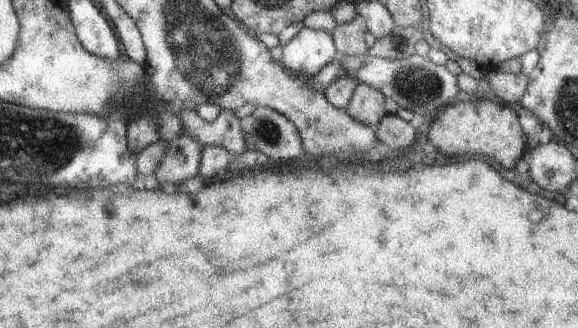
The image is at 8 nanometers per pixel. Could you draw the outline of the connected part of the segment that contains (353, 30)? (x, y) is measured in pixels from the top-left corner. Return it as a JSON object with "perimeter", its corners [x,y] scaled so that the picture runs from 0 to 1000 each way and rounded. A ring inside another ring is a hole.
{"perimeter":[[[621,49],[595,73],[581,73],[573,95],[581,168],[628,174],[635,165],[628,101],[633,88]]]}

